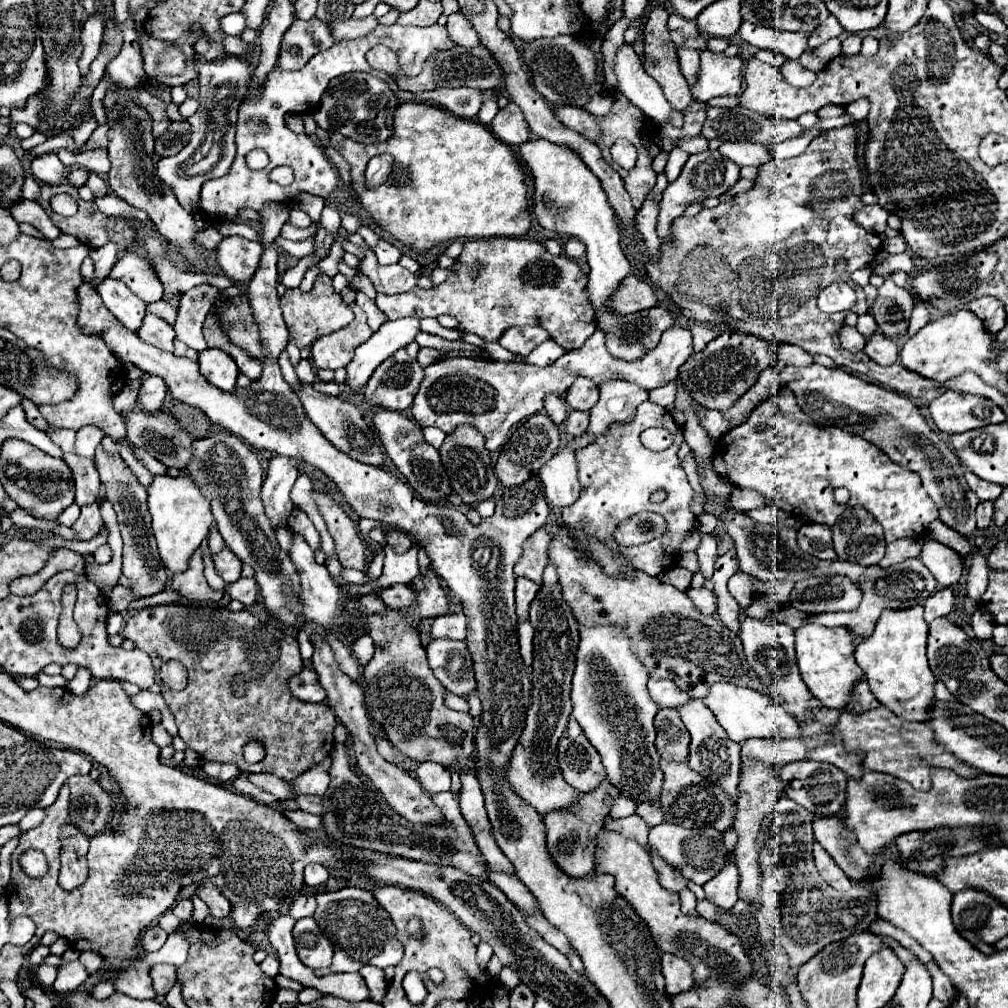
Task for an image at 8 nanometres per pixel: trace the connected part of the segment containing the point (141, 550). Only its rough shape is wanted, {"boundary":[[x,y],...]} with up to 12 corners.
{"boundary":[[123,458],[95,464],[123,536],[123,574],[137,596],[163,592],[145,488]]}

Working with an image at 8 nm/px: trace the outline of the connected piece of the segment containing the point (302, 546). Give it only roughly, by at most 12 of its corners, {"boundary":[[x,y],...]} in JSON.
{"boundary":[[293,534],[289,552],[301,570],[305,616],[341,626],[343,596],[329,570]]}

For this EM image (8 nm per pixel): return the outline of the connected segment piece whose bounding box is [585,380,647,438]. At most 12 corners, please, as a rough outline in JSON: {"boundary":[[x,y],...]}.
{"boundary":[[609,380],[591,408],[585,434],[601,438],[631,422],[647,390]]}

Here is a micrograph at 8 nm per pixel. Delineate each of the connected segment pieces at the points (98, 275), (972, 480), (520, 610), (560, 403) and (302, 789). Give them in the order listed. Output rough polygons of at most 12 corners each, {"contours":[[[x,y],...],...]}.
{"contours":[[[109,242],[93,248],[89,256],[95,262],[97,286],[117,262],[117,244]],[[965,472],[969,488],[979,500],[997,500],[1001,486]],[[517,578],[517,616],[527,618],[529,604],[539,586],[529,578]],[[561,394],[545,396],[545,412],[555,424],[567,418],[567,404]],[[327,758],[291,782],[295,796],[323,796],[329,786]]]}

